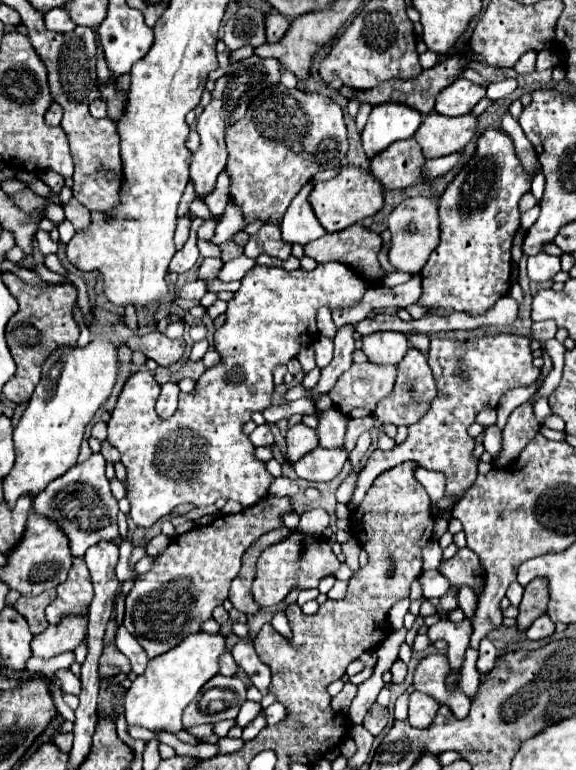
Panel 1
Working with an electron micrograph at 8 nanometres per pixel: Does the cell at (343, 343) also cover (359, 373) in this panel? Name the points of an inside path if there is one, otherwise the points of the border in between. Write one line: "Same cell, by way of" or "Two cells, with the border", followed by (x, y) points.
Two cells, with the border (328, 395), (328, 392), (331, 392), (332, 388), (336, 385), (336, 382), (339, 380), (339, 377), (344, 372), (347, 372), (353, 363)

